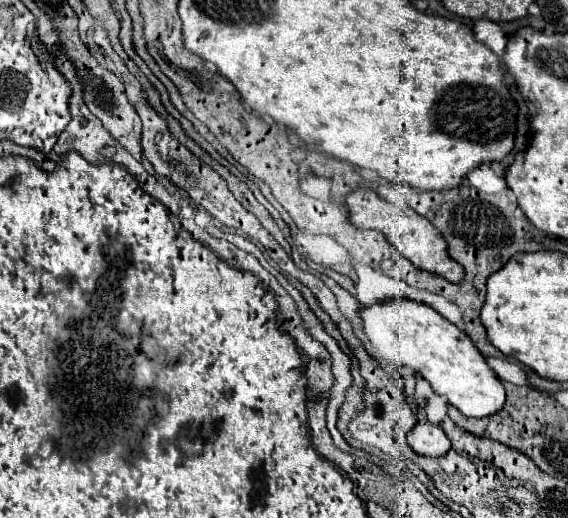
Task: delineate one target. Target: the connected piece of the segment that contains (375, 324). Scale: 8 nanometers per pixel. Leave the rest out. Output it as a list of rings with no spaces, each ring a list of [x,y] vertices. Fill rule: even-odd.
[[[394,298],[360,308],[360,318],[378,358],[388,360],[392,366],[410,366],[464,416],[484,418],[504,406],[504,386],[488,368],[470,336],[428,304],[412,298]]]

